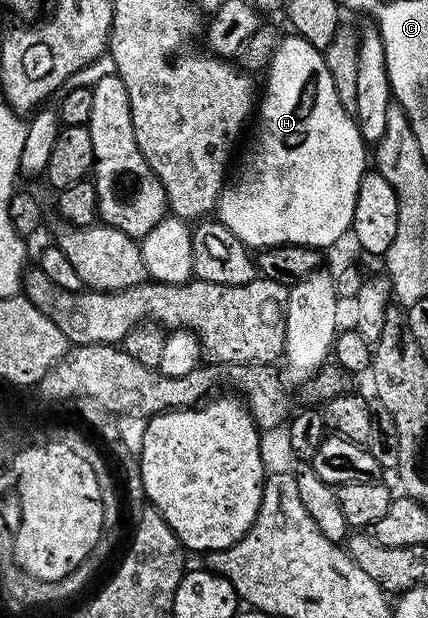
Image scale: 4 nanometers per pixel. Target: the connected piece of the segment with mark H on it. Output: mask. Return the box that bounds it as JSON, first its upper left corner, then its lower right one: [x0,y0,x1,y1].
[216,35,368,251]

